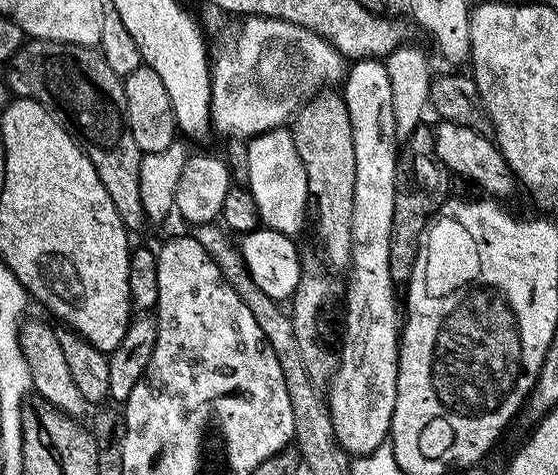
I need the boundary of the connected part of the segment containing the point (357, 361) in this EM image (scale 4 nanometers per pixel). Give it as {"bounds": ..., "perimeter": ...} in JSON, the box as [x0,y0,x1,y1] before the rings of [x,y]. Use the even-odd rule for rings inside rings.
{"bounds":[327,58,399,457],"perimeter":[[[380,58],[358,59],[348,68],[343,80],[343,98],[347,105],[347,113],[351,117],[351,137],[355,137],[355,205],[351,213],[351,266],[348,268],[349,288],[345,291],[345,340],[339,346],[337,372],[327,384],[327,406],[331,425],[335,429],[337,443],[350,456],[356,457],[371,454],[384,444],[390,436],[389,426],[393,423],[395,413],[395,397],[397,396],[397,352],[399,350],[399,301],[393,297],[395,284],[391,277],[391,267],[387,265],[387,249],[391,241],[391,213],[395,213],[395,189],[397,188],[397,160],[399,158],[399,140],[395,129],[395,115],[391,105],[391,77],[387,77],[387,69]]]}

